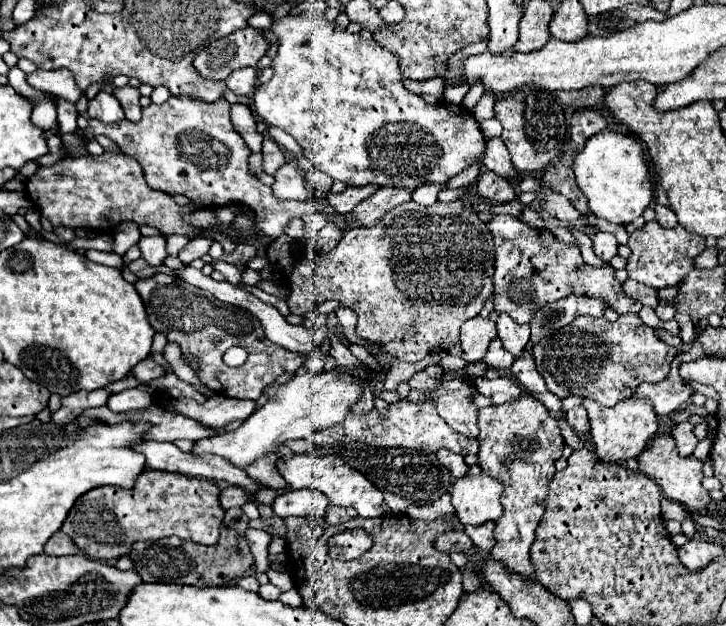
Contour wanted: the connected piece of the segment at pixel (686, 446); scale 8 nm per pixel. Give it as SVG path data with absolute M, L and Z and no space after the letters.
M679 422L679 424L675 424L675 428L669 432L673 438L675 438L675 442L677 442L677 450L679 450L679 454L681 456L691 456L693 454L693 450L695 450L695 446L697 446L697 438L695 438L695 434L693 434L693 424L691 422Z

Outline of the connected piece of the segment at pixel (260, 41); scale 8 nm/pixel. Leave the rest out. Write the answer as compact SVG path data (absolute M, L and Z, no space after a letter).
M247 26L209 44L203 52L197 54L193 64L201 76L211 80L225 80L237 68L257 66L269 46L271 44L263 36L263 30Z

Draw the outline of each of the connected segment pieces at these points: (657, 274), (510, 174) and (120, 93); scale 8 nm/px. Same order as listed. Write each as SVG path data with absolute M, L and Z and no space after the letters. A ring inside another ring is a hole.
M651 220L643 228L631 234L627 246L633 250L633 254L629 256L629 264L627 264L629 278L659 290L659 288L679 284L691 272L693 258L705 250L705 238L699 234L689 234L681 226L663 228L657 220Z
M493 138L487 142L487 150L485 150L485 162L483 166L507 180L515 180L517 178L517 170L513 168L511 162L511 154L505 148L505 144L499 138Z
M125 86L125 88L117 88L113 92L113 96L121 102L121 108L125 112L125 118L131 120L131 122L137 122L141 118L141 106L139 106L139 90L137 88L131 88L131 86Z

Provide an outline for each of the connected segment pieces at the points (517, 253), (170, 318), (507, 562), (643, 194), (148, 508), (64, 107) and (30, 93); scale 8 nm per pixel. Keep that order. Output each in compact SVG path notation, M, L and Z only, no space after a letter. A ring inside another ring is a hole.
M503 214L495 216L487 224L489 224L489 230L493 232L493 238L495 238L495 278L493 278L493 284L495 284L495 300L493 300L495 310L497 312L507 312L517 324L529 324L533 320L535 312L541 306L547 306L547 304L557 302L561 298L567 298L571 294L575 294L575 296L591 296L591 298L601 296L619 314L637 314L641 310L641 302L629 298L623 292L623 284L615 280L615 268L611 268L611 266L595 268L595 266L585 264L577 246L563 244L549 230L529 228L519 218L503 216Z
M153 274L135 282L137 292L141 294L149 322L155 332L165 332L169 342L177 342L185 354L199 358L199 378L205 386L215 390L221 396L257 400L263 394L263 388L269 386L283 372L295 372L305 364L305 354L289 352L265 338L265 332L255 316L249 316L243 308L219 302L207 292L181 282L167 274ZM231 346L243 346L247 350L247 362L239 368L229 368L223 362L223 354Z
M523 394L515 402L483 408L479 412L479 430L479 466L485 474L501 480L505 486L501 494L503 516L495 522L497 544L493 546L491 556L501 562L505 570L537 582L529 560L529 548L535 540L535 528L545 512L545 496L555 474L555 460L561 458L565 446L559 424L539 400Z
M603 130L591 136L583 152L575 156L573 170L577 186L587 196L589 208L593 210L593 214L597 214L597 218L609 220L613 224L629 224L635 218L639 218L653 200L649 164L645 160L643 146L631 134Z
M145 470L131 490L103 486L83 494L71 508L61 530L71 536L83 554L93 560L117 560L125 556L135 542L153 542L165 536L181 536L201 544L217 544L219 526L225 514L219 502L219 492L219 486L209 480Z
M57 98L57 122L61 126L61 132L67 134L67 132L77 132L77 110L75 110L75 104L69 104L67 100L59 100Z
M17 66L9 70L7 78L9 78L9 84L11 84L11 86L21 94L21 96L29 98L33 104L37 104L37 102L41 100L41 96L43 96L43 94L39 94L35 88L31 88L31 86L27 84L27 80L25 80L25 72L23 72L23 70L19 70Z

